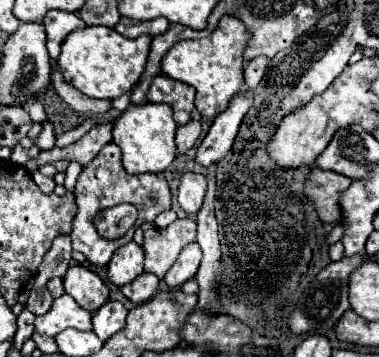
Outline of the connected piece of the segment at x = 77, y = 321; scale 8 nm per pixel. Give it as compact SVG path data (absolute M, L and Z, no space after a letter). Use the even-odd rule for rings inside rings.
M70 295L54 299L50 311L36 317L36 331L48 337L56 337L62 329L68 327L82 331L92 329L92 315L86 309L82 309Z

